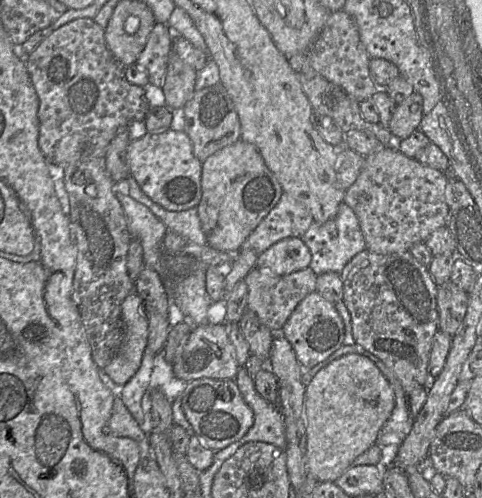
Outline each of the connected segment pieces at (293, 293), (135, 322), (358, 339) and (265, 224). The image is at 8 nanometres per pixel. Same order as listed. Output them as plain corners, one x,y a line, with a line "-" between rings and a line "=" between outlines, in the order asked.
254,266
244,277
248,290
247,309
253,311
272,332
280,334
280,329
298,303
316,290
316,278
317,275
310,267
286,275
276,275
268,269
=
133,290
121,304
123,342
110,363
101,371
114,383
126,384
138,371
148,341
148,321
138,293
=
367,248
356,254
339,273
343,283
343,301
351,316
355,344
380,359
400,381
404,392
425,386
430,388
428,363
434,334
439,329
437,309
438,286
429,268
408,251
376,254
=
282,192
276,205
248,235
240,250
236,250
237,257
244,249
253,250
259,255
284,238
302,238
312,222
309,210
289,194

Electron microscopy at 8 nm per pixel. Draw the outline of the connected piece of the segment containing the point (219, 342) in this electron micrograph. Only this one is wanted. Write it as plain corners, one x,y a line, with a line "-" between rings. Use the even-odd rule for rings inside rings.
204,323
194,326
180,355
172,363
174,375
186,382
199,378
235,379
239,369
226,324

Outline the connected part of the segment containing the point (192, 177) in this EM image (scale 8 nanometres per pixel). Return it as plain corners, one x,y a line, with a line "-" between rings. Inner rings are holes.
148,131
128,146
127,161
141,190
155,203
168,211
182,211
196,207
201,197
201,166
193,154
192,144
184,131

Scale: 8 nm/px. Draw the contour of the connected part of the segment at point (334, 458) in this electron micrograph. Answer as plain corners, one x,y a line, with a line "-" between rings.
346,354
337,360
334,360
326,367
318,371
313,376
310,382
305,386
304,393
304,406
306,414
306,457
305,467
307,475
312,475
319,482
335,482
349,467
353,465
353,461
365,452
373,444
376,444
376,440
381,432
381,429
385,422
389,419
394,406
395,395
394,391
389,384
388,380
384,377
381,371
374,365
374,363
365,356
360,354

